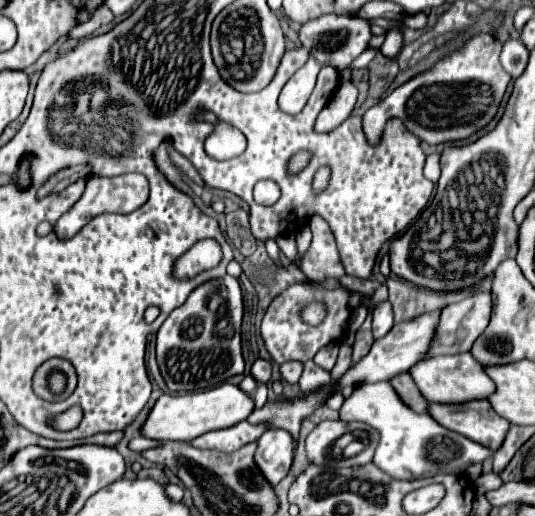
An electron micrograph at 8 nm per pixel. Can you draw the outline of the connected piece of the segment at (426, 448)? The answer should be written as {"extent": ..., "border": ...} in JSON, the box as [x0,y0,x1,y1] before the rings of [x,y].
{"extent":[339,382,491,480],"border":[[[389,382],[361,384],[353,394],[345,400],[339,410],[339,418],[343,422],[363,422],[373,426],[379,432],[379,446],[373,456],[377,468],[387,472],[395,480],[411,480],[413,476],[433,476],[437,472],[445,474],[461,474],[469,464],[483,462],[491,456],[491,452],[479,444],[473,444],[465,436],[459,436],[451,430],[445,430],[441,424],[431,420],[429,414],[417,414],[395,396],[395,390]]]}

